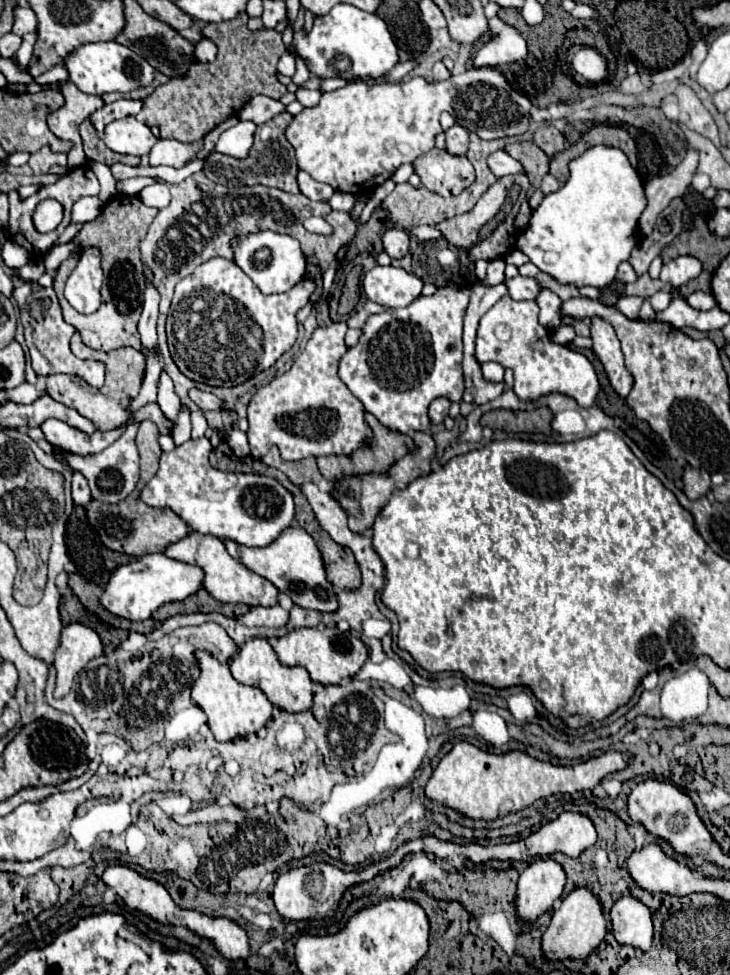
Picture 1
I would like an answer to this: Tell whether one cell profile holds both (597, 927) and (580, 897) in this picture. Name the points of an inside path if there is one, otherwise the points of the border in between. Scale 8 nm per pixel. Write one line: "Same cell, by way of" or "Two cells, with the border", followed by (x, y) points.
Same cell, by way of (593, 912)

